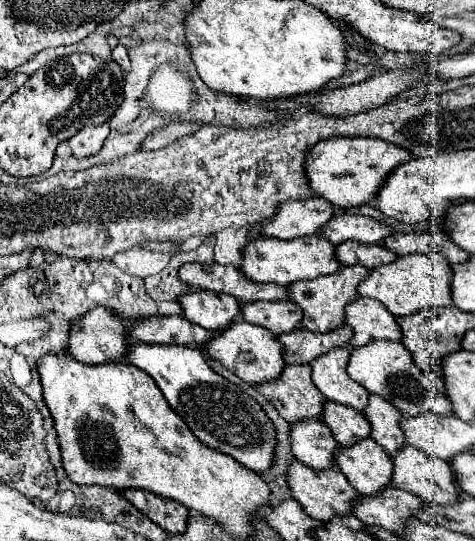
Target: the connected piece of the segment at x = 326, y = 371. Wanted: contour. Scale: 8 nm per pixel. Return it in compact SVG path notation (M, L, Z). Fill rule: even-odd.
M335 348L323 354L323 358L315 358L311 362L313 368L311 378L329 402L345 404L363 412L363 408L369 404L369 392L349 378L347 362L349 362L349 350Z

